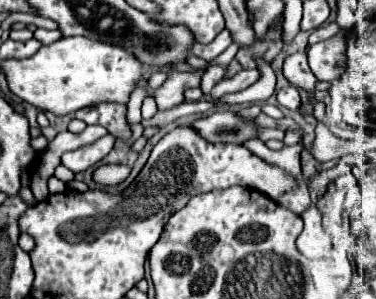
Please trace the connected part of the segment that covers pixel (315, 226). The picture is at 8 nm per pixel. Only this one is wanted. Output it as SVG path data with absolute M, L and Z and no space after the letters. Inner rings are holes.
M310 204L302 212L302 220L304 220L304 230L296 240L298 250L308 258L322 258L328 250L332 250L332 240L324 228L322 212L316 208L316 204Z

